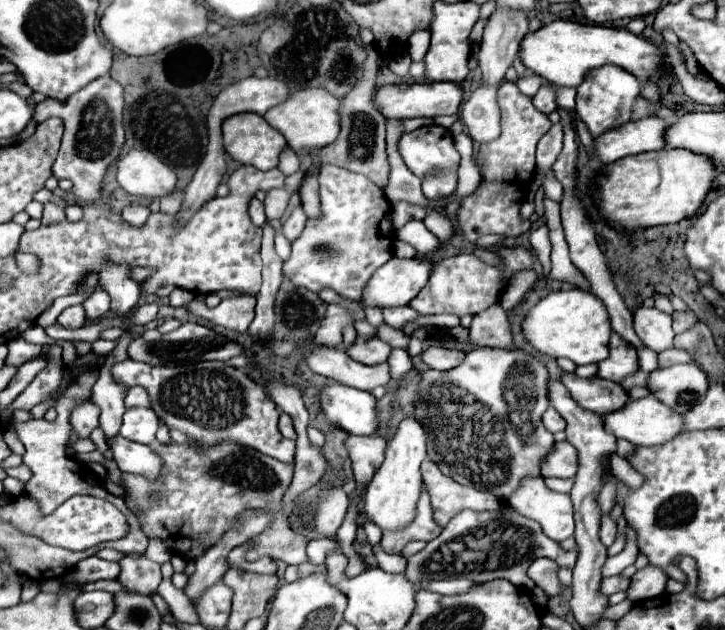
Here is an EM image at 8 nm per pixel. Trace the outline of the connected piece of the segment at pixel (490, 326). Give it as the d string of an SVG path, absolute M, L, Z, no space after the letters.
M501 299L485 309L481 315L473 317L469 327L469 339L475 345L491 345L491 347L515 347L511 337L511 327L507 321L507 313L501 307Z

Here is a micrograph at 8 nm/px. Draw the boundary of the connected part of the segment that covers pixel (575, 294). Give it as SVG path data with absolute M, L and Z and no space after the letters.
M577 287L545 295L525 317L523 333L539 353L555 359L567 357L575 365L599 363L609 357L611 321L607 307L597 295L593 295L591 291L581 291Z

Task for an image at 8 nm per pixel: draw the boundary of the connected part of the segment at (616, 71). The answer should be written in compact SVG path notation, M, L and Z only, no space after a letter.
M603 65L589 71L577 87L577 115L583 119L593 137L599 137L601 133L627 121L653 117L657 109L659 103L641 97L641 81L617 65Z

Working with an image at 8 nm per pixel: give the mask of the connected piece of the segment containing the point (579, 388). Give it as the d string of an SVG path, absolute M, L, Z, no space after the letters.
M561 373L559 379L569 389L569 395L579 407L593 411L597 415L607 415L611 411L617 411L629 401L627 391L621 385L605 381L601 377L581 379L575 373Z

